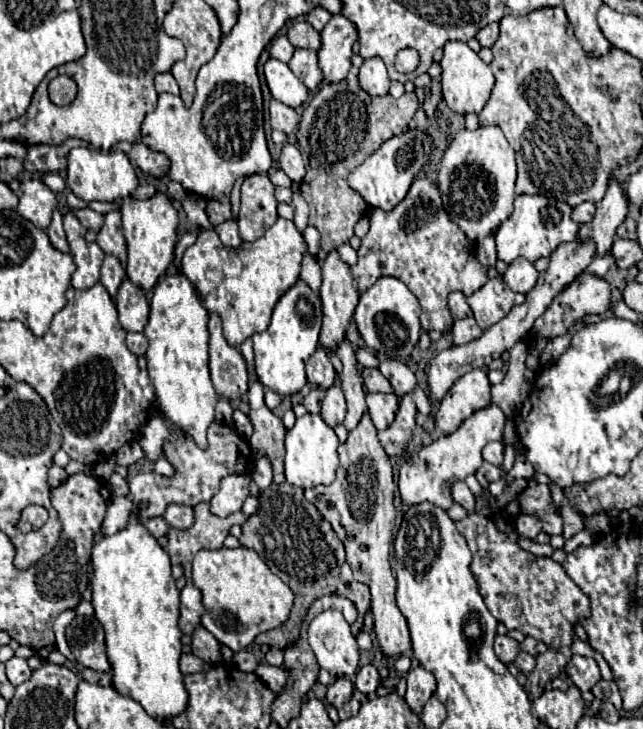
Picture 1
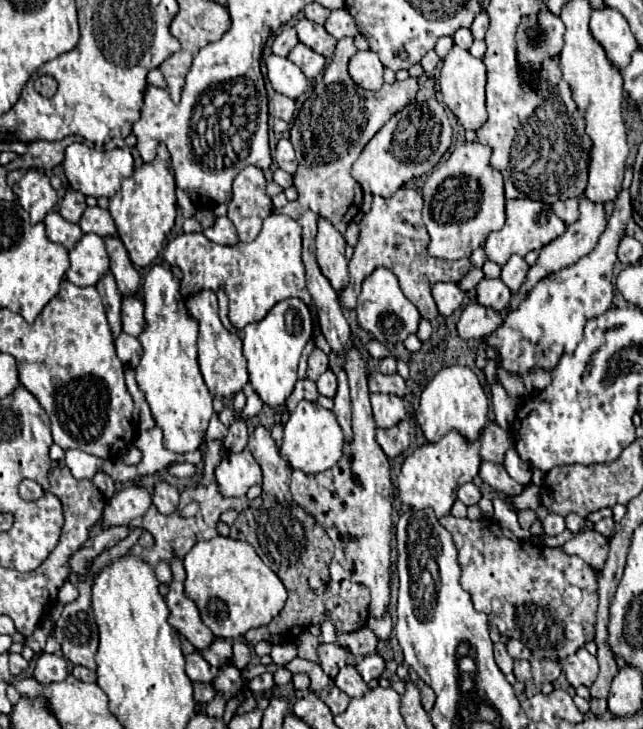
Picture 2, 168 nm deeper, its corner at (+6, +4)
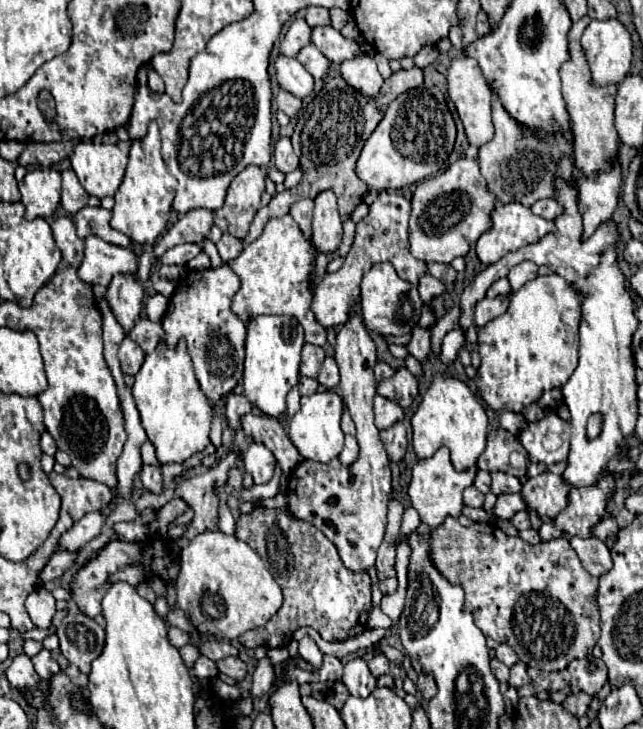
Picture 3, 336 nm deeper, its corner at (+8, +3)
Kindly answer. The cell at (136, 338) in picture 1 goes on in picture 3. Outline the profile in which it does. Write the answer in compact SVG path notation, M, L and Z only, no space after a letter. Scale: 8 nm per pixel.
M125 337L121 347L119 347L119 361L121 361L123 373L125 375L137 375L143 359L145 359L145 351L137 343L133 343L129 337Z

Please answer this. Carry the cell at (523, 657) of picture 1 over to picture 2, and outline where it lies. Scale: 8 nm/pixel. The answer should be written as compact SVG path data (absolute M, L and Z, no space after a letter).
M515 660L515 668L513 668L513 674L517 680L525 682L531 678L531 668L529 668L529 660Z

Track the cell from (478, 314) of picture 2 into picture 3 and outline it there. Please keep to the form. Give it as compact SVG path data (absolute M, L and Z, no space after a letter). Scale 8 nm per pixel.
M511 293L505 295L505 297L495 297L495 299L485 297L485 299L481 299L477 303L477 307L475 307L475 325L483 327L491 319L503 315L507 311L507 307L509 307L509 297L511 297Z

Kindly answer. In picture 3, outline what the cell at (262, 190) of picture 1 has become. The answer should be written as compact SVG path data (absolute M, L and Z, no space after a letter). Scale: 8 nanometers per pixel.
M249 165L229 185L221 209L213 213L213 223L229 235L243 239L255 213L261 207L261 193L265 191L267 169Z

